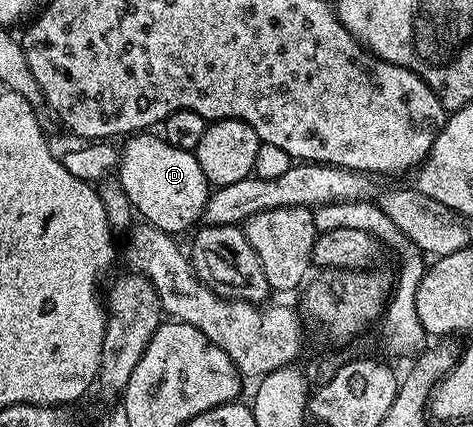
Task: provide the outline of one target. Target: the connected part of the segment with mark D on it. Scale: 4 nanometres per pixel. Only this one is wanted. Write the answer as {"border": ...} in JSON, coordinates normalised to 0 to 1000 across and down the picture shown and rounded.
{"border":[[[309,304],[277,316],[256,340],[245,429],[271,454],[271,473],[307,522],[362,548],[400,546],[427,515],[427,494],[448,447],[408,356],[381,351],[340,316]]]}

